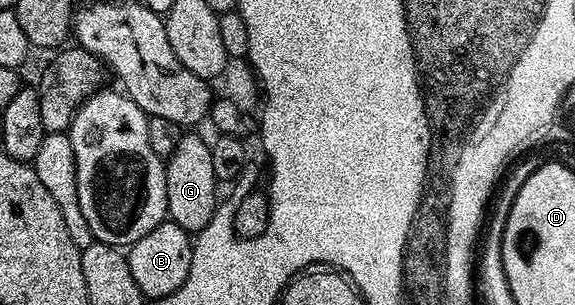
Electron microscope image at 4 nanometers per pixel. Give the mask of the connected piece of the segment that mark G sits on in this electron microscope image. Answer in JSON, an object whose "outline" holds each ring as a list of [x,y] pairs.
{"outline":[[[183,132],[180,143],[176,143],[176,151],[165,162],[168,191],[166,212],[169,220],[176,222],[191,235],[198,234],[204,227],[208,227],[210,221],[215,220],[214,208],[218,205],[220,189],[220,182],[214,178],[212,171],[211,142],[194,133],[197,132]]]}

